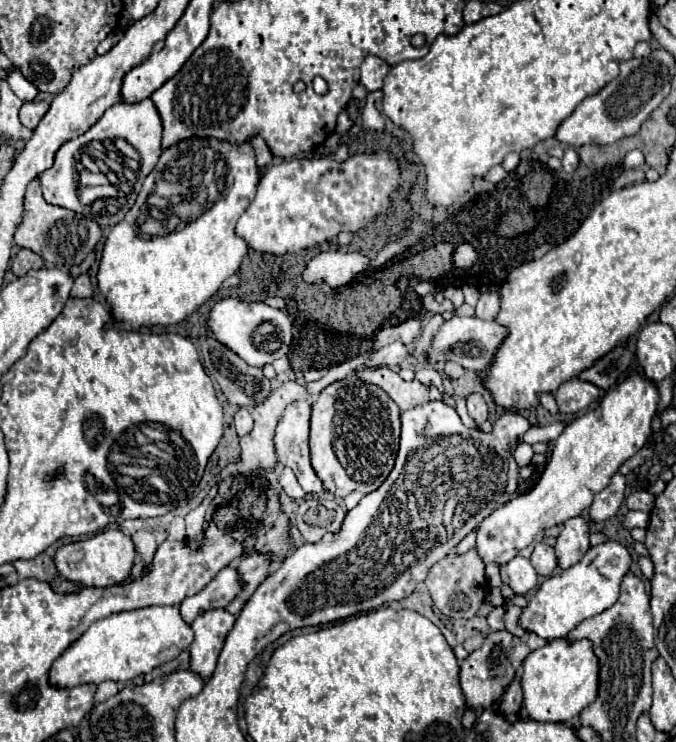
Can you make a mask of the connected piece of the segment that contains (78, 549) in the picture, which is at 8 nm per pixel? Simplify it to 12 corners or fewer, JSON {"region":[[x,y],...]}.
{"region":[[110,529],[56,551],[66,581],[112,587],[130,577],[134,543]]}

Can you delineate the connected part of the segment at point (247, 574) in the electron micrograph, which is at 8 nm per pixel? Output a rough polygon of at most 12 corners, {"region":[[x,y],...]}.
{"region":[[252,553],[238,563],[240,595],[226,605],[238,615],[266,579],[268,557]]}

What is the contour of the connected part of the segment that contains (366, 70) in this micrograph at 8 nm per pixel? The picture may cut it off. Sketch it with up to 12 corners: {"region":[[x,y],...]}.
{"region":[[366,57],[360,85],[378,91],[390,65],[380,57]]}

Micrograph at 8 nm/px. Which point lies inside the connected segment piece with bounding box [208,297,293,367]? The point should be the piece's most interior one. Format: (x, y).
(232, 322)

